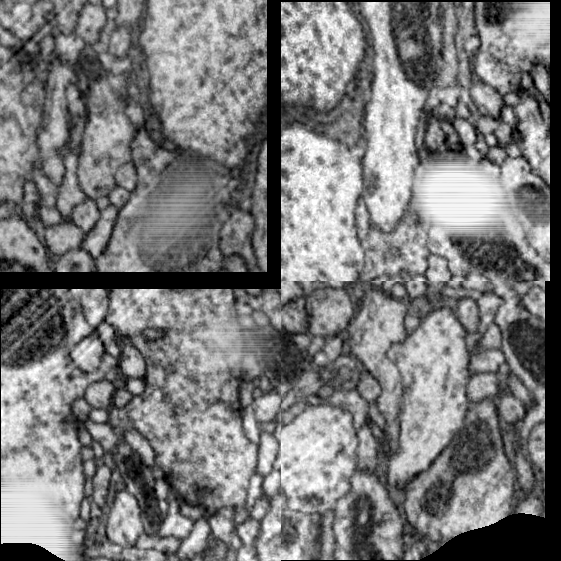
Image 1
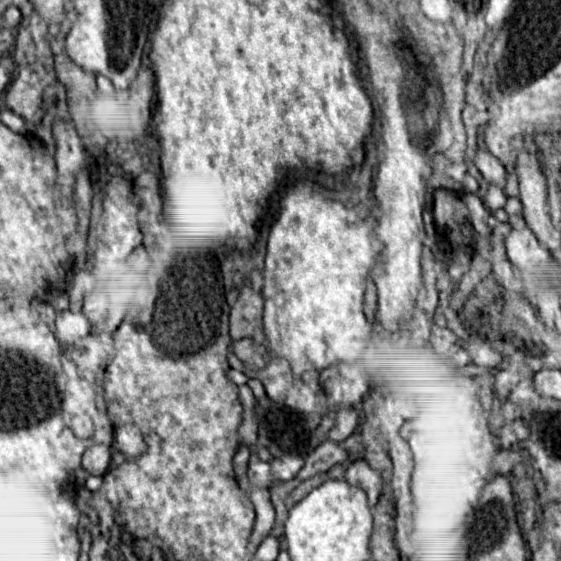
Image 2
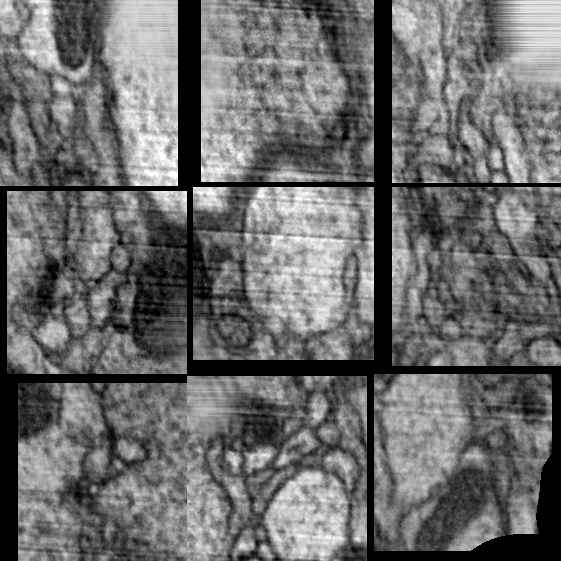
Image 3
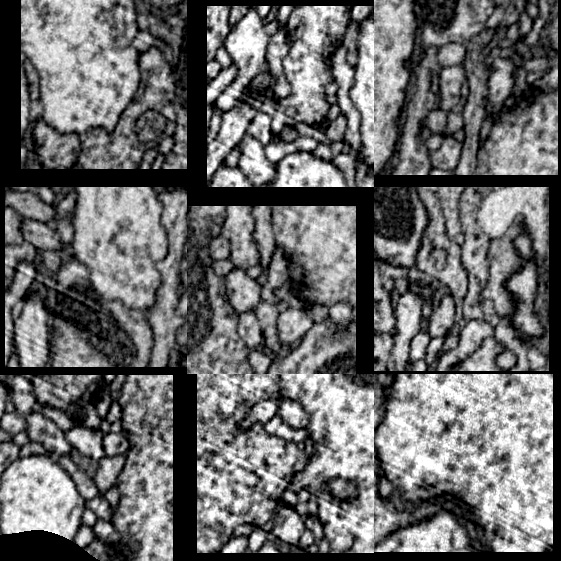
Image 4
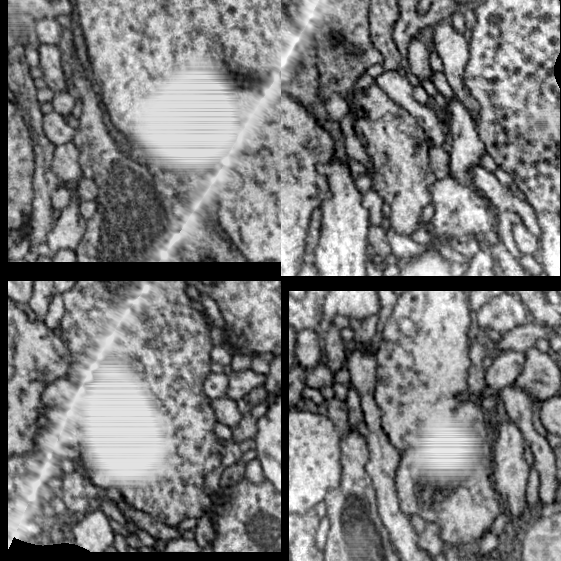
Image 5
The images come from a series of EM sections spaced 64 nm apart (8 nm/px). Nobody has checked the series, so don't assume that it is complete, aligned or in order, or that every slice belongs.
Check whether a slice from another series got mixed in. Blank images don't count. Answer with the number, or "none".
none

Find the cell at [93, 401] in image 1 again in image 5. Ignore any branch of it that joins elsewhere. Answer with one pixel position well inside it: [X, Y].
[61, 394]

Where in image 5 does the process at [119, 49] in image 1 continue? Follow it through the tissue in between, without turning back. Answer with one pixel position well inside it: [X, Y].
[64, 103]

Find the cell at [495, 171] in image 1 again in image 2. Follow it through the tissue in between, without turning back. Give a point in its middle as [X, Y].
[504, 272]

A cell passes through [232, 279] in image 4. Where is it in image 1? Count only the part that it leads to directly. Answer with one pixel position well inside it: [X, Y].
[95, 242]

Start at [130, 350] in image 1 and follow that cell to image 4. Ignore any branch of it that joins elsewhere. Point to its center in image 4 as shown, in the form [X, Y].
[262, 411]

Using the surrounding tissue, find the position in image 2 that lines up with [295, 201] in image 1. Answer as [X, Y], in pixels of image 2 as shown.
[302, 276]

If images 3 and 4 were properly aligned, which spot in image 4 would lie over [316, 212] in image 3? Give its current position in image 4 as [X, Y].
[61, 12]

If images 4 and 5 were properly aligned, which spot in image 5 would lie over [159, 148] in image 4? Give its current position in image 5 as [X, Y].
[201, 299]

